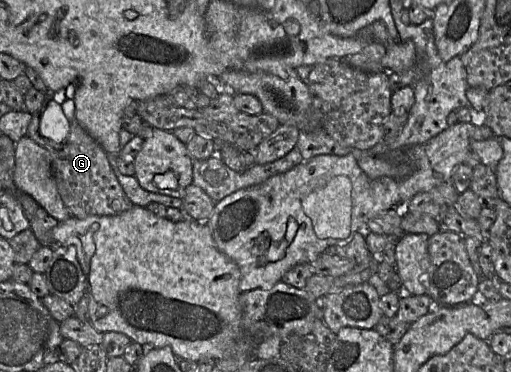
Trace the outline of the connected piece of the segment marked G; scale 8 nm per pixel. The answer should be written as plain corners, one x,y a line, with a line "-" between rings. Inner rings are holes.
48,98
43,110
32,114
27,135
49,151
58,192
71,216
112,216
134,206
115,176
107,153
76,120
72,100
60,104

